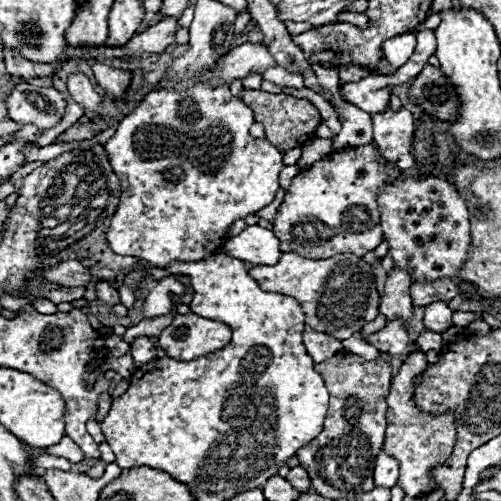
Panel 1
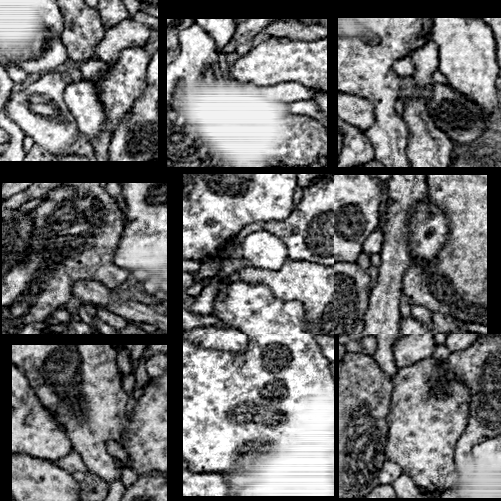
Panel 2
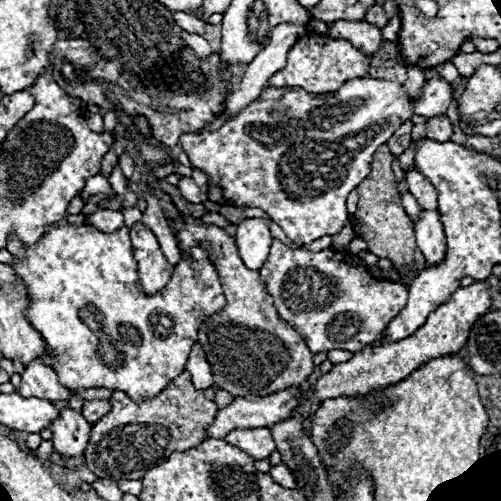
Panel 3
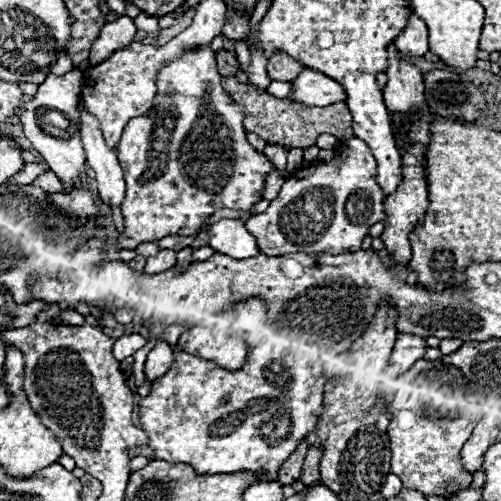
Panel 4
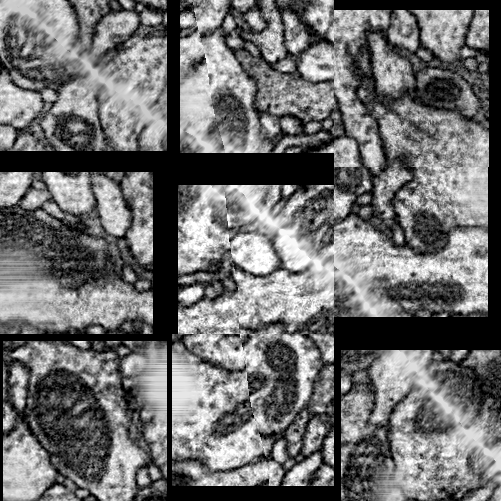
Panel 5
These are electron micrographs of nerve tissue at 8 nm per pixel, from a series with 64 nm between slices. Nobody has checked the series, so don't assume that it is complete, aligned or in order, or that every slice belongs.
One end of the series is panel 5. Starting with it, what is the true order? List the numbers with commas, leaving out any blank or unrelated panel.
5, 4, 3, 2, 1

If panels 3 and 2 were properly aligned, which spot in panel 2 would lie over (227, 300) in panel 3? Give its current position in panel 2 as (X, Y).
(296, 303)

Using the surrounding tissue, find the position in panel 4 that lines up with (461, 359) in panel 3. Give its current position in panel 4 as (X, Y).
(446, 127)

